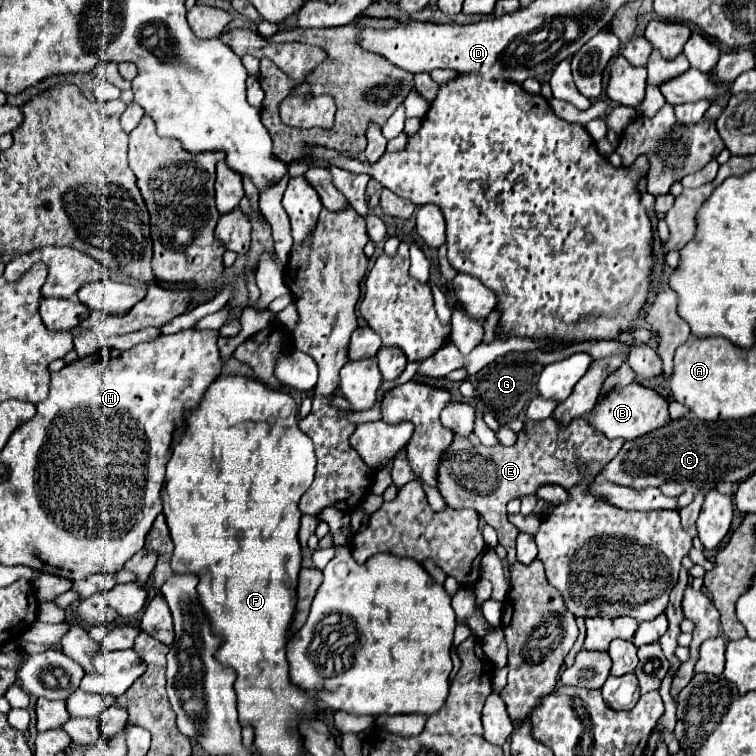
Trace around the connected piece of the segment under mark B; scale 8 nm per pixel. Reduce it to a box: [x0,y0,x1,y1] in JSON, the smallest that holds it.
[588,382,670,440]

